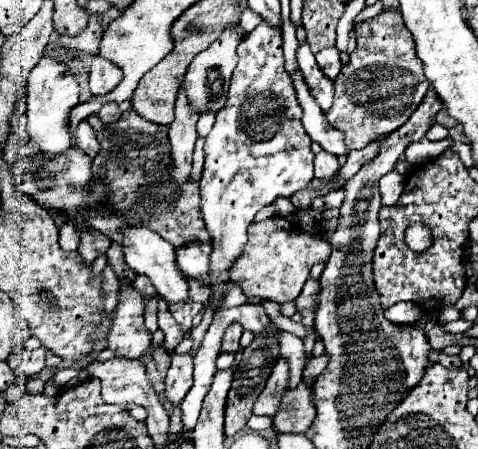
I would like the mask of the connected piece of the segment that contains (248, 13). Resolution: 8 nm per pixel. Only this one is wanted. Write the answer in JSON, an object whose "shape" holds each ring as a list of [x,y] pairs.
{"shape":[[[248,7],[241,14],[240,25],[247,33],[250,33],[261,21],[262,18]]]}

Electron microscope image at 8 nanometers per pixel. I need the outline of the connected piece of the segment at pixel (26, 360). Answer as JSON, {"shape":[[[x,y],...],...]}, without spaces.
{"shape":[[[39,347],[32,351],[24,350],[21,352],[21,361],[18,372],[27,377],[35,377],[43,367],[45,367],[47,349]]]}

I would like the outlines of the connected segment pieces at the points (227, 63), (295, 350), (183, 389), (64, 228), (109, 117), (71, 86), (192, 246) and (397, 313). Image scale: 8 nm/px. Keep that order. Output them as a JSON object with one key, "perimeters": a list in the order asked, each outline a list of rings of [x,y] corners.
{"perimeters":[[[[227,25],[221,35],[217,37],[217,41],[213,41],[205,51],[201,51],[193,63],[189,65],[187,73],[185,73],[185,91],[191,99],[191,103],[195,103],[195,107],[199,107],[199,113],[203,111],[219,111],[219,107],[223,107],[225,103],[225,95],[229,89],[229,81],[231,81],[231,73],[237,67],[237,45],[241,43],[241,35],[237,33],[239,27]]],[[[287,331],[275,333],[277,343],[281,347],[281,355],[287,357],[289,367],[291,367],[291,379],[289,379],[289,389],[295,389],[301,383],[303,377],[303,369],[305,369],[305,349],[303,349],[303,341]]],[[[173,353],[171,367],[165,377],[165,397],[171,403],[181,403],[193,383],[193,357],[191,353]]],[[[67,221],[59,229],[59,245],[61,245],[63,251],[75,251],[77,249],[77,243],[79,243],[79,233],[75,231],[73,223]]],[[[105,103],[101,109],[99,109],[99,119],[103,121],[103,123],[113,123],[119,115],[121,115],[121,111],[119,111],[119,107],[117,107],[117,103]]],[[[43,57],[29,73],[27,81],[27,133],[29,147],[37,147],[41,155],[53,159],[71,149],[69,113],[79,103],[79,85],[73,73],[57,59]]],[[[189,243],[183,247],[177,247],[177,265],[185,275],[199,283],[209,283],[209,257],[213,247],[209,243]]],[[[409,301],[397,303],[397,305],[393,305],[391,309],[385,311],[385,317],[387,317],[389,321],[393,321],[393,323],[401,323],[401,325],[403,325],[403,323],[405,323],[405,325],[411,325],[411,323],[419,321],[421,315],[423,315],[423,311],[419,309],[419,305],[409,303]]]]}

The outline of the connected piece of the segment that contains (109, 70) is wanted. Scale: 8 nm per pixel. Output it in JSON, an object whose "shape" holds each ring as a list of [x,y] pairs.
{"shape":[[[101,55],[93,57],[89,71],[89,87],[93,95],[109,93],[121,83],[121,79],[123,79],[123,71],[115,63],[103,59]]]}

